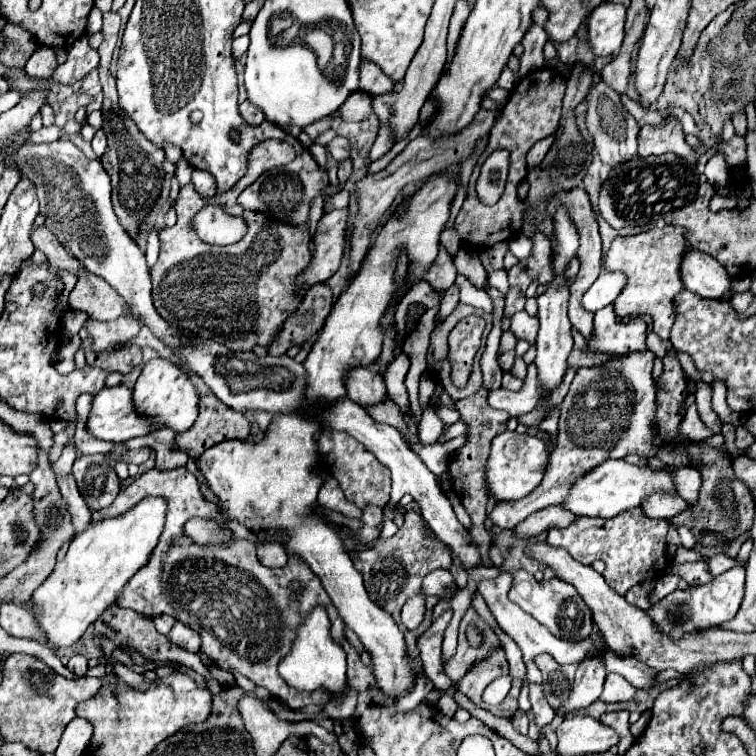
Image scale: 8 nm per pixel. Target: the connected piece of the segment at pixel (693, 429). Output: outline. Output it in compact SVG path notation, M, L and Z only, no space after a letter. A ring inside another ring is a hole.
M692 404L689 408L691 409L687 410L687 420L680 425L680 433L688 435L690 439L708 439L708 437L712 437L714 433L700 421L696 404Z

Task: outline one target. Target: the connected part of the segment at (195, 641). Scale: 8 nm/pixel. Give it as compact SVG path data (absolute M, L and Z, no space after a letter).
M180 621L172 627L172 631L166 635L170 643L190 651L190 653L198 653L200 649L200 639L198 639L198 633L194 633L188 625L182 625Z

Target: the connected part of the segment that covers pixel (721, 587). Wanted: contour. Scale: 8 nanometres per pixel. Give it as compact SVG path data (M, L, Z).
M732 567L730 571L718 575L712 583L688 587L684 591L676 589L670 595L666 595L658 605L652 605L646 613L648 617L652 617L654 625L662 633L670 635L674 641L682 639L688 633L720 627L722 623L730 621L740 609L744 597L744 573L746 573L744 567Z

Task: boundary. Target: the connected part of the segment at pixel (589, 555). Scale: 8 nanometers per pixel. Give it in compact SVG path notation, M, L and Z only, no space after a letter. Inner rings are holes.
M628 509L612 519L598 519L598 517L576 517L566 529L550 529L548 543L556 547L564 547L578 563L590 565L596 559L606 563L606 583L620 593L622 597L626 591L646 579L662 577L664 569L670 565L668 557L664 555L666 549L666 533L668 521L666 519L650 519L644 511Z

